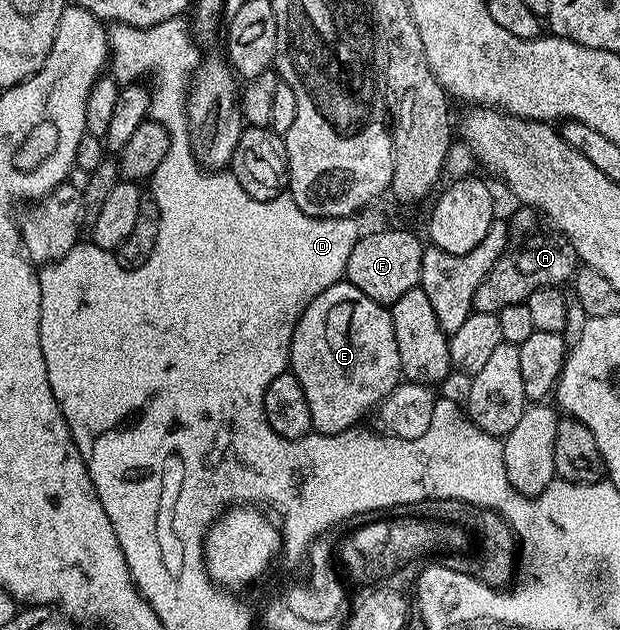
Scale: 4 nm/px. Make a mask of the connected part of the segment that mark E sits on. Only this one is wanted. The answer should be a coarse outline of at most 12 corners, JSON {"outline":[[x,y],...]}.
{"outline":[[346,279],[305,307],[289,372],[346,433],[401,383],[388,306]]}

